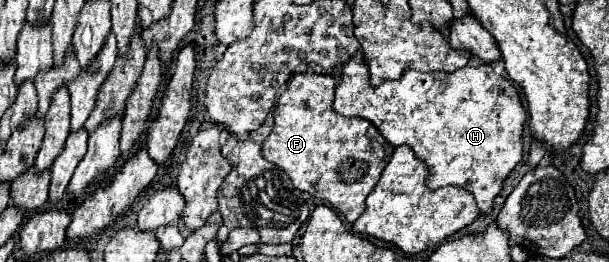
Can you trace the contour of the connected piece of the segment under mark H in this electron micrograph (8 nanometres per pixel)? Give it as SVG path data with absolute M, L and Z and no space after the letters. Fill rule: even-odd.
M349 60L343 66L343 76L335 90L333 108L343 116L367 118L381 130L381 134L393 146L407 144L419 160L423 160L429 170L429 188L441 186L463 186L473 192L481 212L491 212L493 198L499 194L503 180L517 166L523 156L523 126L527 112L521 104L517 88L503 76L495 74L489 64L465 66L451 74L447 72L417 72L405 70L399 80L385 80L379 86L369 84L369 66L365 60Z

